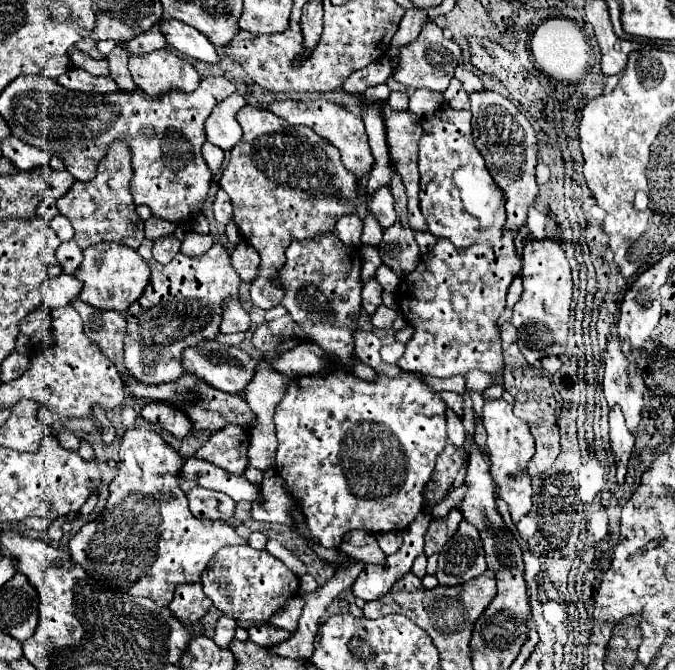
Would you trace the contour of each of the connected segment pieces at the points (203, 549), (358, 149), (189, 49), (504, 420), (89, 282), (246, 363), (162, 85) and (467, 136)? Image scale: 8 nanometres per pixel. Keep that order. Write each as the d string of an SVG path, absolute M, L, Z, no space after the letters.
M128 429L122 435L118 475L110 483L110 497L104 511L70 539L72 559L82 565L94 579L104 579L130 595L148 597L160 607L166 607L172 601L176 585L200 583L200 575L204 573L212 555L220 547L232 545L232 533L236 533L226 521L192 517L186 495L178 487L180 465L180 453L170 447L156 431Z
M292 99L274 101L274 103L268 105L268 109L272 113L276 113L278 117L286 119L292 125L306 125L312 131L316 131L320 137L326 137L332 145L336 145L340 149L344 165L352 173L358 173L358 177L364 177L364 175L370 173L374 159L372 159L372 153L370 153L370 147L368 147L368 137L366 137L366 131L364 131L364 123L356 115L348 113L346 109L342 109L334 103L322 101L322 99L318 99L318 101L292 101Z
M164 19L160 23L160 31L166 37L168 45L172 45L172 49L176 49L180 55L190 55L192 59L206 61L210 65L220 63L216 47L198 29L192 29L190 25L176 19Z
M504 399L496 401L486 401L482 409L482 425L488 433L488 453L490 453L490 469L492 469L492 479L498 485L498 497L508 503L512 521L520 521L532 507L532 485L530 485L530 475L526 471L528 461L532 459L536 447L534 447L534 437L528 429L528 425L514 417L512 405L506 403Z
M102 241L100 245L84 249L84 261L74 275L78 281L82 281L82 291L78 299L96 309L126 311L144 293L150 279L150 269L146 261L138 255L138 251L132 251L128 245L116 241Z
M210 339L210 341L202 341L200 345L186 347L182 351L182 363L184 363L186 375L194 375L202 379L204 383L208 383L210 387L226 391L226 393L240 393L250 383L258 361L254 361L246 351L238 347L220 343L218 339Z
M166 49L146 53L144 57L130 57L128 69L136 85L152 97L160 97L168 91L178 89L192 93L200 85L196 69L186 59Z
M448 105L422 117L424 133L418 155L420 209L428 223L428 231L436 237L450 239L458 249L500 237L506 221L504 197L474 145L470 119L470 111L456 111Z

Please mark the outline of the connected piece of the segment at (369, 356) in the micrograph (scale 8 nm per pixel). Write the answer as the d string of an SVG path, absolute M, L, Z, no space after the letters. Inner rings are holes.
M356 329L352 333L352 339L354 339L354 357L360 361L360 363L366 363L370 365L376 373L380 375L388 375L388 377L398 377L400 373L408 373L404 369L398 369L396 365L388 365L384 361L380 361L380 339L372 333L372 331L362 331L362 329Z

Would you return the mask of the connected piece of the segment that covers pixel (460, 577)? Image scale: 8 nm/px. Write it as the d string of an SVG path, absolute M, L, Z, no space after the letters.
M462 521L458 533L444 545L438 557L438 585L464 585L486 571L480 533L468 521Z

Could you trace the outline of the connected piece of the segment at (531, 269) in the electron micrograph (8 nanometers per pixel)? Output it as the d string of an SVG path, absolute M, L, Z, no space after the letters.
M550 239L532 241L524 245L522 253L522 283L524 291L514 305L510 323L524 335L518 337L518 347L528 363L536 363L548 355L562 355L566 351L568 317L572 303L572 275L564 249Z

